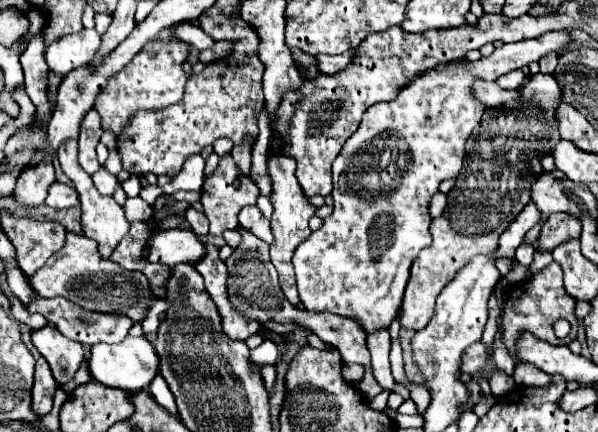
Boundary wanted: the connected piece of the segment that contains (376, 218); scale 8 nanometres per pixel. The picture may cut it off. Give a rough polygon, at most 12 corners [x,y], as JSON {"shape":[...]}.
{"shape":[[549,31],[367,109],[293,257],[305,311],[387,327],[485,105]]}

